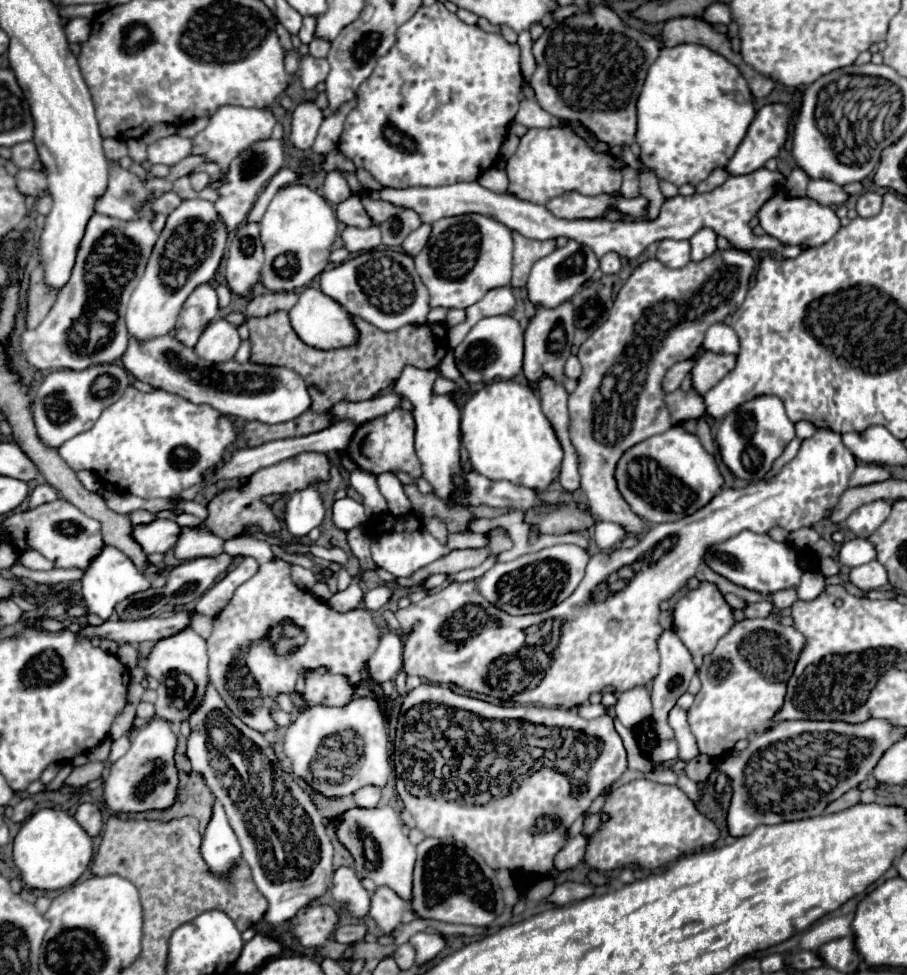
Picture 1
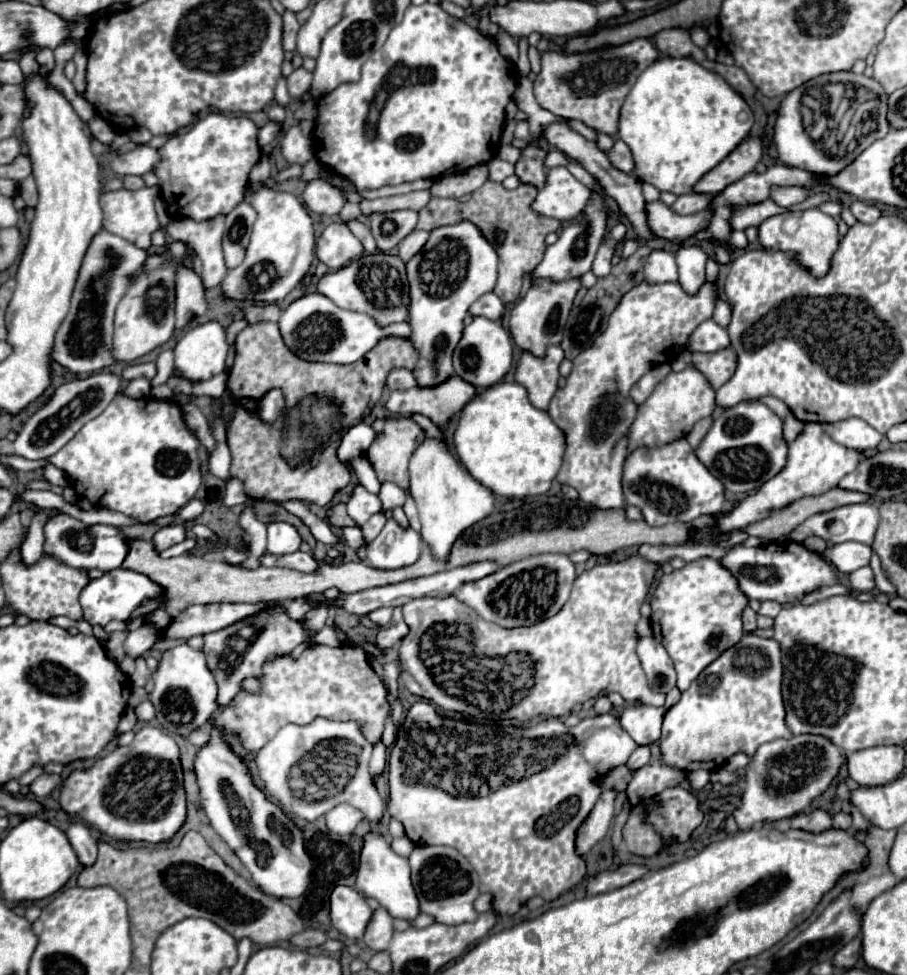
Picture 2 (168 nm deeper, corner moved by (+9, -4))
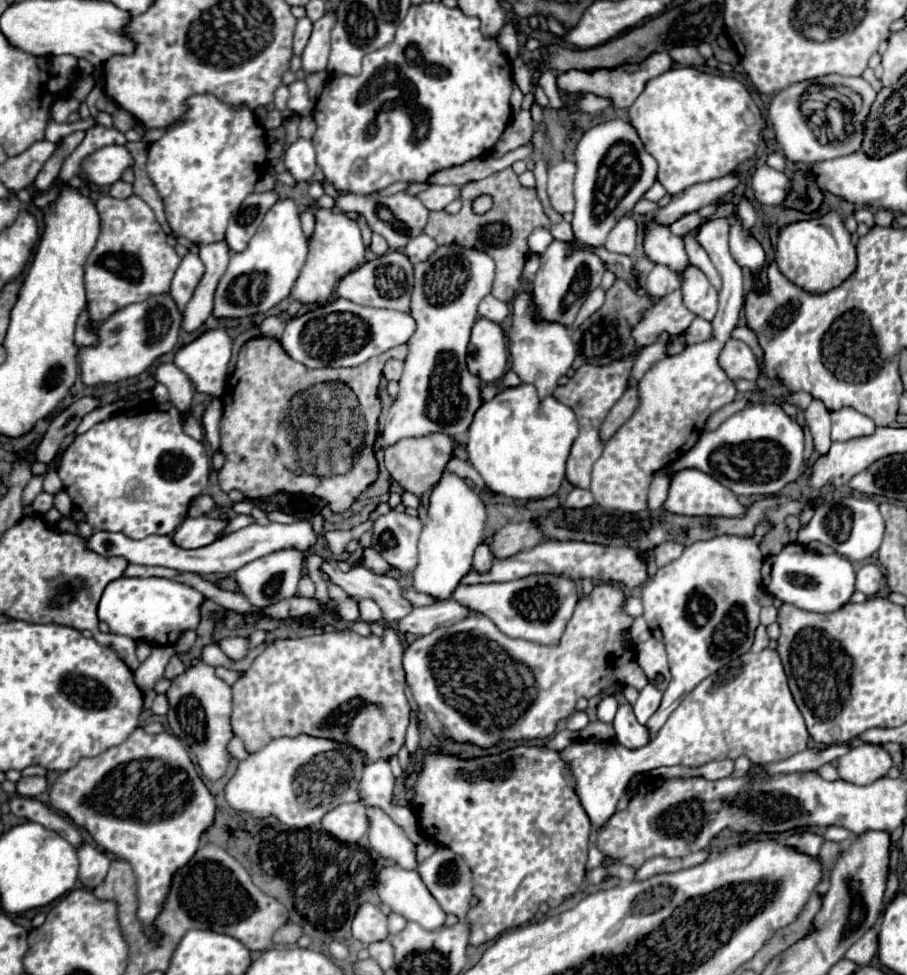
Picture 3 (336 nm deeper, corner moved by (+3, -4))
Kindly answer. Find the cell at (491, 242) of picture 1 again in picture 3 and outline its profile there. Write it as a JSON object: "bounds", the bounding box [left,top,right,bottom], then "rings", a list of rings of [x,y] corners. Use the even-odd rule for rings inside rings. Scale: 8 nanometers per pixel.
{"bounds":[375,246,495,450],"rings":[[[439,246],[435,254],[415,266],[411,294],[411,316],[417,322],[415,334],[407,342],[407,358],[399,380],[399,394],[385,418],[385,432],[377,438],[375,450],[393,446],[401,438],[443,432],[453,438],[467,432],[473,414],[481,406],[481,386],[467,370],[465,348],[477,320],[479,302],[491,292],[495,262],[479,250],[461,246]]]}

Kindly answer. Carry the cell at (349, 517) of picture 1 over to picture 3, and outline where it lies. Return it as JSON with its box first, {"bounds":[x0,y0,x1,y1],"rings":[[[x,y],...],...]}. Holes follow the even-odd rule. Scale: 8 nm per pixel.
{"bounds":[363,548,391,574],"rings":[[[367,548],[367,550],[363,552],[363,566],[369,568],[371,572],[375,572],[375,574],[387,574],[389,568],[391,568],[391,564],[387,564],[387,562],[381,558],[381,554],[379,554],[377,550],[373,550],[373,548]]]}

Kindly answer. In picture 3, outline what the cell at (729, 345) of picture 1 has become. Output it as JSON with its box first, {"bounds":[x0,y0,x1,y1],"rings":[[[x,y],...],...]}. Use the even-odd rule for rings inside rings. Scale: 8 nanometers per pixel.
{"bounds":[683,318,713,344],"rings":[[[695,318],[693,324],[689,324],[689,328],[683,332],[683,336],[685,336],[687,344],[697,344],[697,342],[703,342],[713,336],[713,326],[711,326],[711,322],[707,322],[703,318]]]}

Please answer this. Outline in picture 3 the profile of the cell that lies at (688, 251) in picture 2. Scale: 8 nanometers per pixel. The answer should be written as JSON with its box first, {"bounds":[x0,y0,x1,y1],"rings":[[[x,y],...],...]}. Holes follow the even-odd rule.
{"bounds":[681,266,717,322],"rings":[[[689,266],[683,272],[681,290],[685,306],[699,318],[711,322],[713,316],[717,314],[717,290],[709,284],[707,276],[699,268]]]}

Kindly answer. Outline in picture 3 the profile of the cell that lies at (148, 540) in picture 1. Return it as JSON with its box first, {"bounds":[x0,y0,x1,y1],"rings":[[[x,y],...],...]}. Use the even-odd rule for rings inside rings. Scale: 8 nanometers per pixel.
{"bounds":[173,516,229,550],"rings":[[[209,516],[187,518],[175,530],[173,542],[187,550],[209,546],[221,538],[221,532],[227,528],[227,524],[229,524],[229,520],[225,520],[225,518],[209,518]]]}

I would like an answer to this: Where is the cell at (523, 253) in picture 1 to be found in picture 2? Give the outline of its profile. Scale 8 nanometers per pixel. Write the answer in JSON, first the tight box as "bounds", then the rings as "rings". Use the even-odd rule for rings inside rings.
{"bounds":[419,180,561,302],"rings":[[[487,180],[479,190],[471,194],[467,202],[459,202],[453,198],[431,198],[431,202],[419,210],[419,230],[433,230],[437,226],[445,224],[457,224],[461,220],[471,220],[481,228],[485,238],[491,242],[491,246],[499,254],[499,280],[495,286],[495,294],[505,302],[515,302],[519,298],[523,276],[527,276],[543,258],[545,252],[545,236],[549,232],[559,230],[561,222],[553,218],[545,218],[541,214],[535,214],[529,206],[533,198],[537,196],[537,190],[529,184],[521,184],[515,190],[505,190],[499,182]]]}

